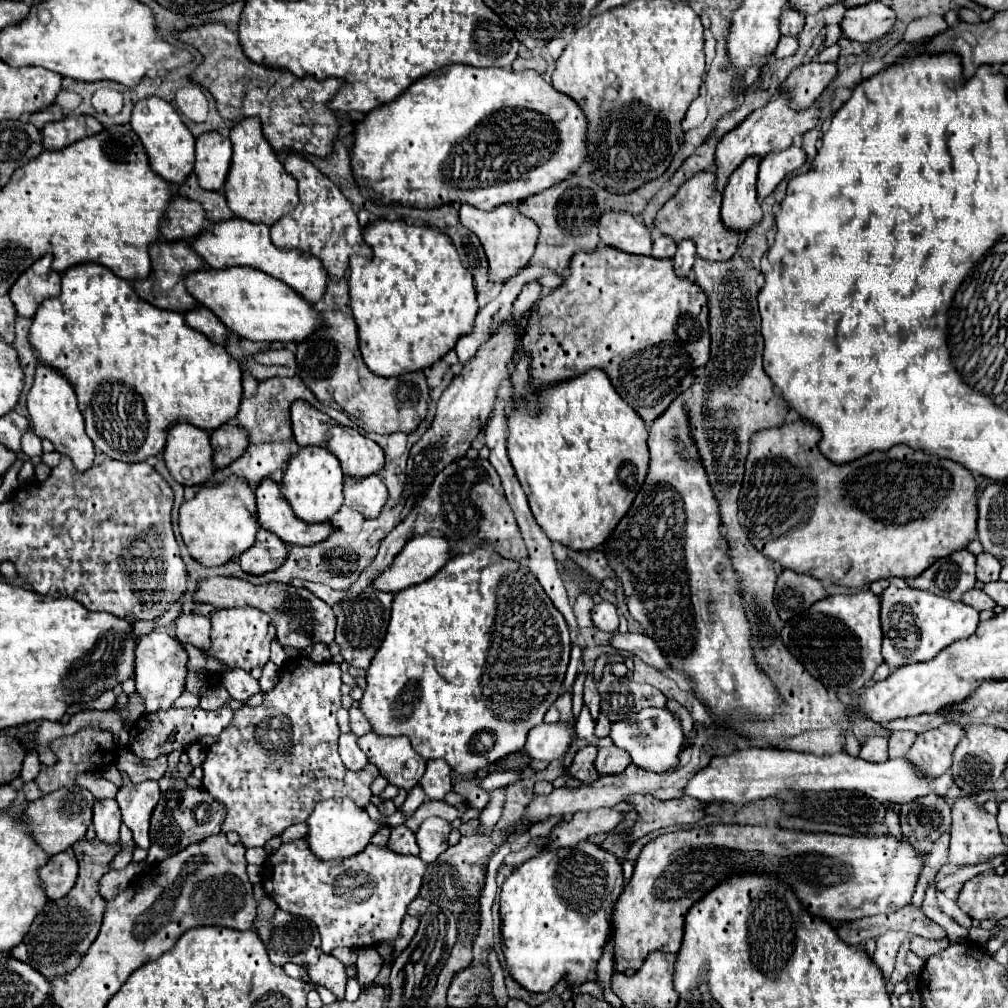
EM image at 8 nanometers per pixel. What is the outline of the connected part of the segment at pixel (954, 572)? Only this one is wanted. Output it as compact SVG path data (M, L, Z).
M968 550L952 552L946 558L936 560L916 578L904 578L910 588L928 590L948 600L960 600L964 592L974 588L976 582L976 556Z

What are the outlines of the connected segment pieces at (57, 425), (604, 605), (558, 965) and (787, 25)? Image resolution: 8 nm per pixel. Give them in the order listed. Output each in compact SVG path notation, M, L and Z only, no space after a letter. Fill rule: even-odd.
M38 366L34 386L28 392L28 412L32 420L32 430L40 440L50 440L54 450L70 456L78 472L86 472L94 462L94 444L84 432L84 418L76 406L76 394L66 384L68 380L62 374L54 374L50 366Z
M600 602L592 608L592 622L604 632L614 632L618 628L618 612L610 602Z
M580 842L572 848L542 850L538 856L520 864L504 882L500 892L504 958L512 978L528 992L548 992L560 980L578 986L596 980L596 964L610 936L610 918L614 904L624 888L622 866L614 854L592 842Z
M786 8L782 12L782 18L780 18L780 34L782 36L798 36L804 28L804 14L792 10L792 8Z

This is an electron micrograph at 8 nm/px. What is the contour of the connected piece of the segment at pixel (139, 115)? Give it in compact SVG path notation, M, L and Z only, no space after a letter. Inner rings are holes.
M156 96L144 98L134 104L130 126L140 136L152 170L174 186L184 184L184 180L190 176L194 168L194 136L186 128L178 112L162 98L156 98Z

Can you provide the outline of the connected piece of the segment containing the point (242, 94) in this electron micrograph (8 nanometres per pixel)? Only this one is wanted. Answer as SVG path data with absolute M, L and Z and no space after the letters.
M204 24L200 28L188 28L176 34L178 40L196 46L204 56L202 64L190 74L190 80L206 90L216 100L216 108L224 120L238 122L240 116L258 116L262 122L264 138L274 150L292 150L302 154L326 156L332 150L332 142L338 132L338 122L328 102L338 92L342 82L338 78L316 80L310 74L296 78L286 70L272 70L250 62L240 48L238 34L224 24Z

